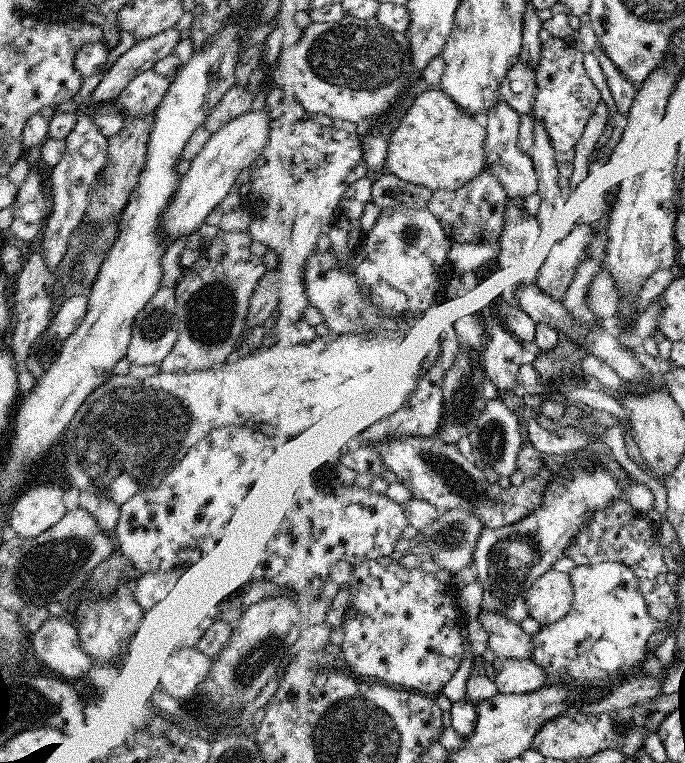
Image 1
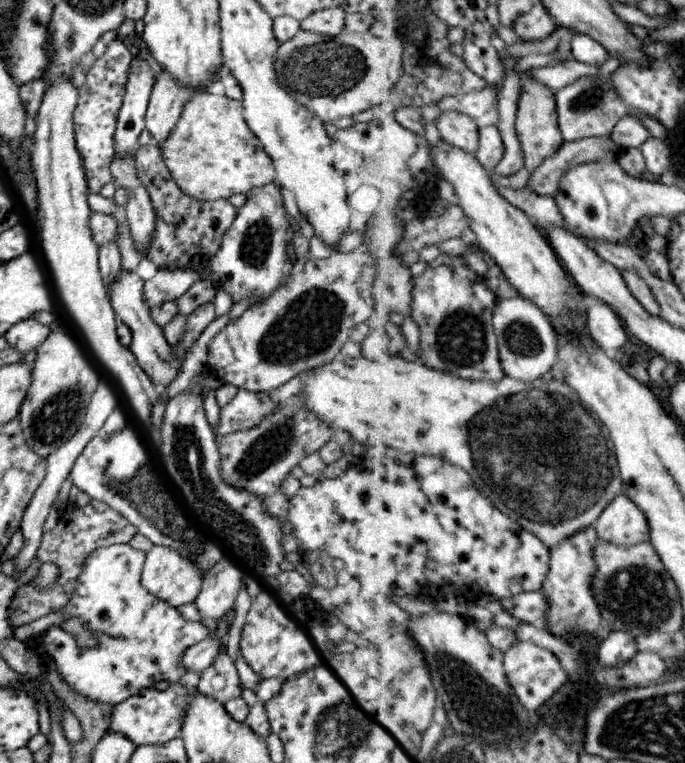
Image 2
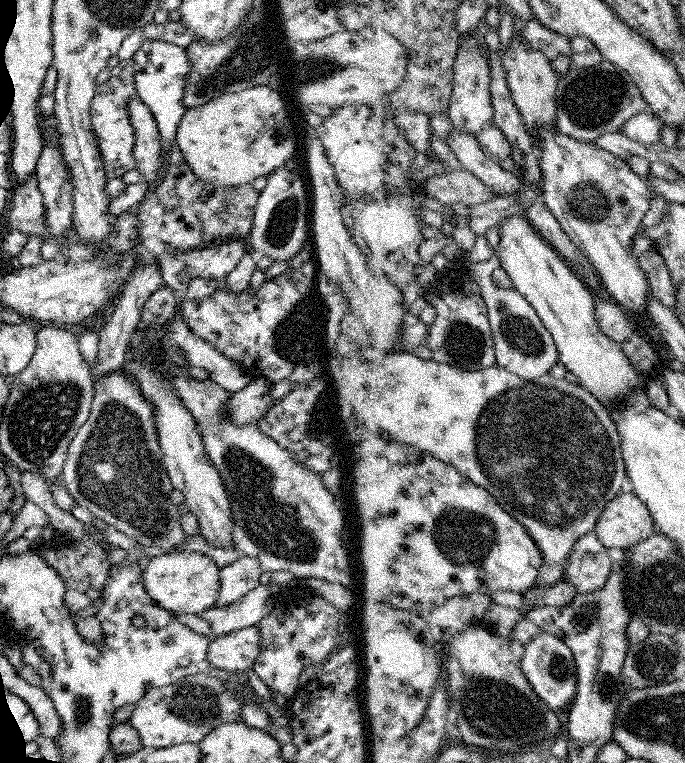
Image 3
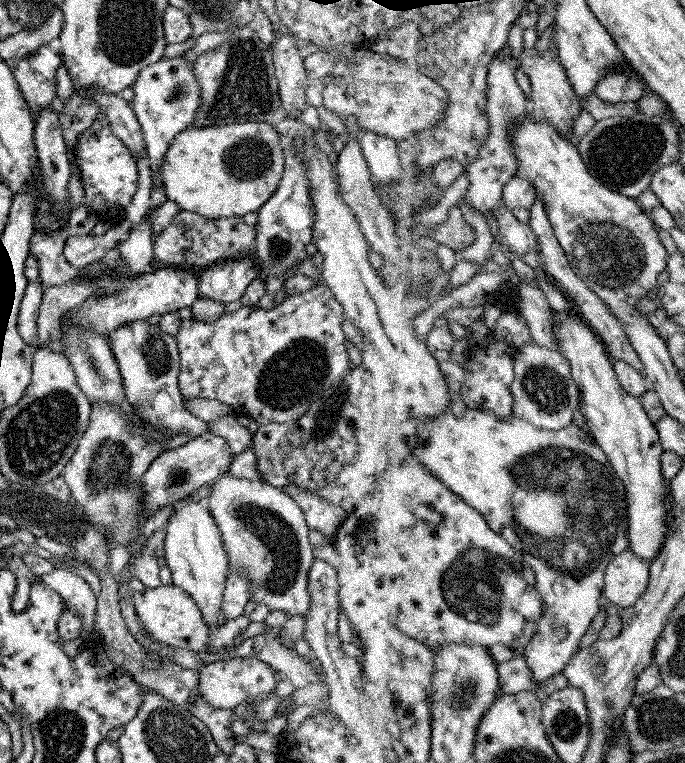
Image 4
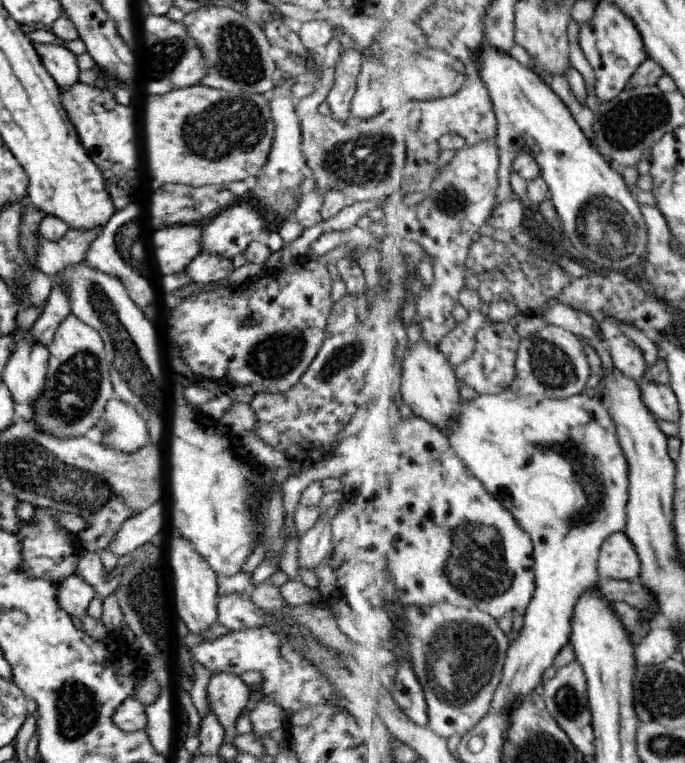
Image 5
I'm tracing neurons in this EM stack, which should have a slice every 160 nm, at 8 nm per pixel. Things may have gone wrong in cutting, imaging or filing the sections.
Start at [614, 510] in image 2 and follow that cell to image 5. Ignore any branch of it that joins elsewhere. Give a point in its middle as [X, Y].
[619, 561]

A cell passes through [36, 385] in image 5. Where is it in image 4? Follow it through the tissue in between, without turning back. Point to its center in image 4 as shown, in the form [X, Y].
[5, 370]

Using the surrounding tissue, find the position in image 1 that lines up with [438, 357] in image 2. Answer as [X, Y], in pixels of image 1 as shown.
[226, 342]

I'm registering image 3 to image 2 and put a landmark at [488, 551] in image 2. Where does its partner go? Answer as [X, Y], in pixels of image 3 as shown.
[485, 545]

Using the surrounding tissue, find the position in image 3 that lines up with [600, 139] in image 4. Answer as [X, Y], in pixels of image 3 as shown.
[576, 87]

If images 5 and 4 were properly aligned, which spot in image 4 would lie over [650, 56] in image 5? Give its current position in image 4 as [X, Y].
[654, 85]

